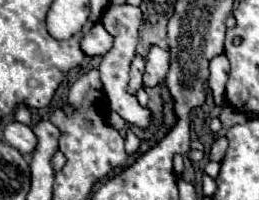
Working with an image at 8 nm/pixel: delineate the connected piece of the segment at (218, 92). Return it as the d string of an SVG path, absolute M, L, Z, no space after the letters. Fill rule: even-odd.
M220 54L220 56L216 56L210 62L210 80L208 80L208 86L210 86L218 106L222 106L224 86L226 86L226 80L228 80L228 72L230 72L230 64L228 64L226 54Z

